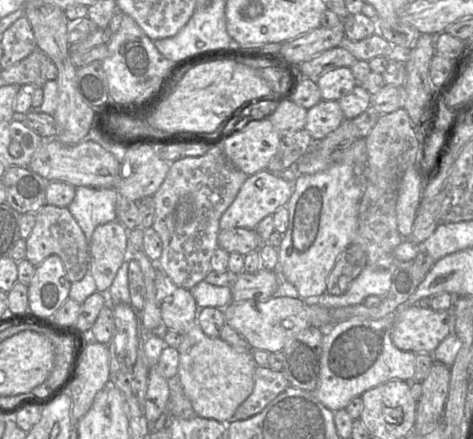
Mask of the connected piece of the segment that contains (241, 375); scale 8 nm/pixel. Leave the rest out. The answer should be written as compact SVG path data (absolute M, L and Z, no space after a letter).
M198 323L183 335L177 349L180 355L177 375L197 416L218 422L230 421L254 389L257 367L253 357L254 349L239 351L220 337L207 336Z

